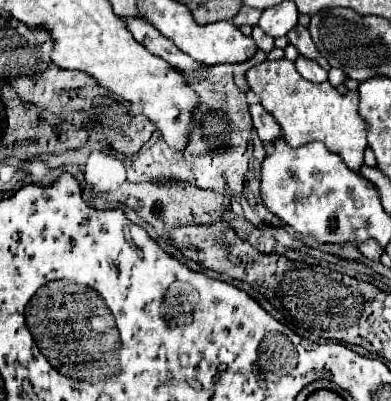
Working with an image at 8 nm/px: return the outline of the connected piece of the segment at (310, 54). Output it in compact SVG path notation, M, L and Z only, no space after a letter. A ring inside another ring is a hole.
M297 24L297 26L287 34L287 38L289 38L289 44L293 44L293 46L299 50L299 54L303 54L305 58L311 58L311 60L317 60L317 62L323 60L321 54L319 54L319 50L315 48L311 36L309 36L309 30L307 30L305 26Z

